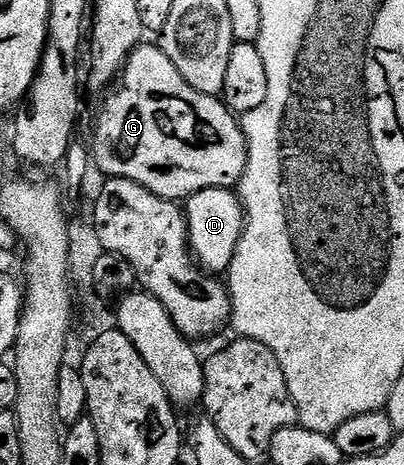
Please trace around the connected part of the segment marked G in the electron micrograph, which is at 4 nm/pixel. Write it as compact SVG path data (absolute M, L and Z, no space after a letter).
M143 43L137 49L131 51L130 57L126 61L126 67L120 74L120 80L110 95L111 97L103 103L102 110L98 113L98 122L94 125L94 141L92 137L93 164L100 172L106 173L102 175L105 175L107 178L123 177L124 179L132 179L132 183L140 183L140 187L152 191L152 195L162 197L166 201L182 203L196 191L204 191L205 189L234 189L246 173L248 147L246 146L247 140L239 118L230 112L230 108L227 107L221 96L213 97L212 95L204 95L200 91L196 91L196 87L192 87L192 83L188 83L188 79L184 79L184 75L180 75L180 71L176 71L176 63L172 63L172 59L168 59L168 55L164 55L164 51L157 44L149 45L149 43Z

